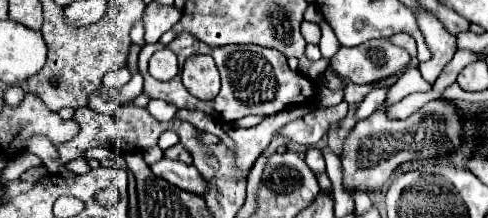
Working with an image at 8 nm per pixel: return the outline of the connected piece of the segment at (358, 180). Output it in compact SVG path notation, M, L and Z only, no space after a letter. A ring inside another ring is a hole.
M433 100L407 120L389 120L385 118L385 110L387 106L381 106L369 118L359 120L345 140L341 162L343 162L343 182L349 192L353 192L355 188L365 192L377 190L389 180L391 172L403 162L453 152L461 142L459 114L451 102Z

